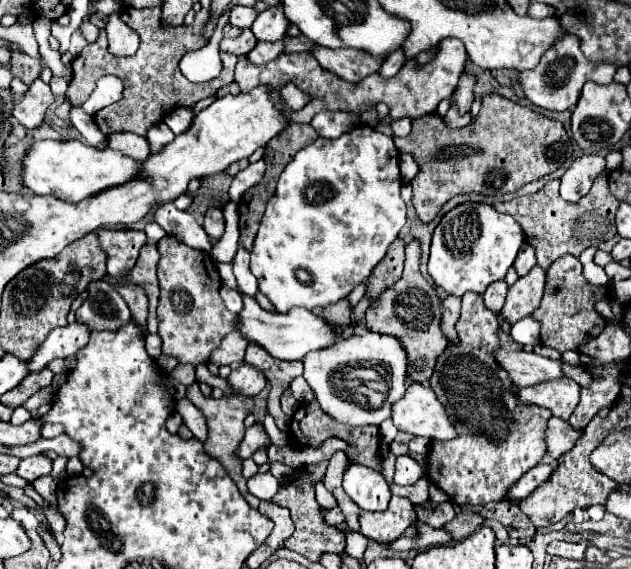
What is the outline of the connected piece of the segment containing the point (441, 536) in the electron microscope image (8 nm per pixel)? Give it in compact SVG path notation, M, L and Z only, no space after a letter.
M417 523L417 535L415 537L399 537L397 541L393 541L389 547L393 551L411 551L411 549L427 549L427 547L435 547L435 545L443 545L449 543L453 537L449 533L447 537L447 529L445 527L431 527L427 523Z

